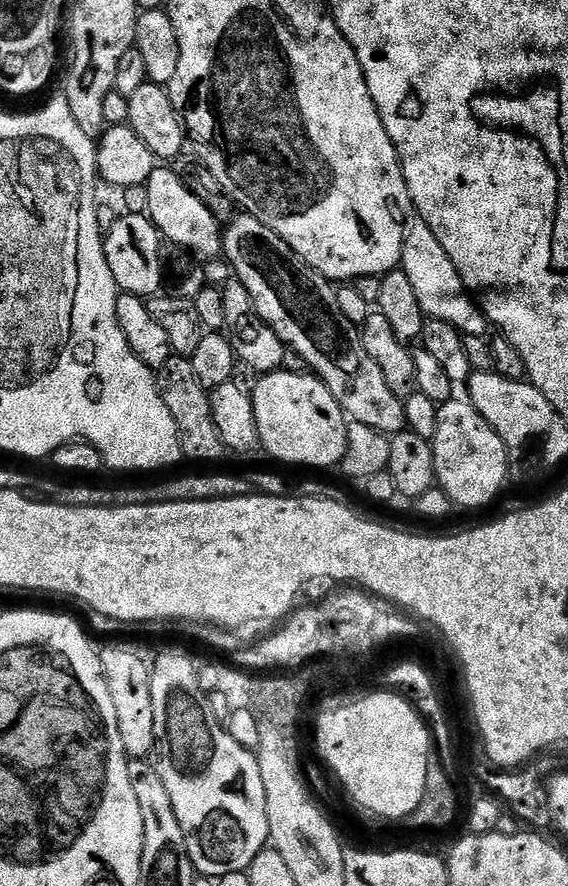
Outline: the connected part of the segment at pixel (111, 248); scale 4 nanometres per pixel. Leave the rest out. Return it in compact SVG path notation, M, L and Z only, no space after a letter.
M117 215L114 226L110 226L110 230L103 233L103 238L106 262L121 293L151 298L161 291L166 280L166 271L164 272L163 266L160 265L162 237L147 215Z

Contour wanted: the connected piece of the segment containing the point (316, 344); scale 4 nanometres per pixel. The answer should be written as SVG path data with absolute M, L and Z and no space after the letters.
M236 214L231 224L223 229L222 256L223 259L228 259L228 264L232 267L231 275L240 280L242 286L246 286L254 310L262 318L262 322L269 324L274 334L278 334L285 349L297 351L306 360L309 369L320 377L330 394L334 394L349 421L370 426L385 434L405 431L406 410L403 399L392 393L390 386L386 386L386 378L382 378L378 362L374 362L374 358L366 354L357 325L350 323L346 314L338 310L336 288L327 278L319 276L313 268L309 268L289 244L278 238L278 234L274 234L274 230L258 222L258 218L247 214Z

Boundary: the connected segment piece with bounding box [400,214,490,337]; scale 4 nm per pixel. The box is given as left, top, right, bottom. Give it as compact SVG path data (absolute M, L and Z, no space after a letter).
M409 215L403 221L404 245L400 268L410 278L410 286L414 286L414 294L418 298L418 306L422 306L428 320L441 320L454 326L464 336L481 336L489 331L490 325L484 319L480 305L465 288L458 270L454 270L454 262L450 262L450 254L442 250L442 242L434 238L434 230L426 226L420 216Z

